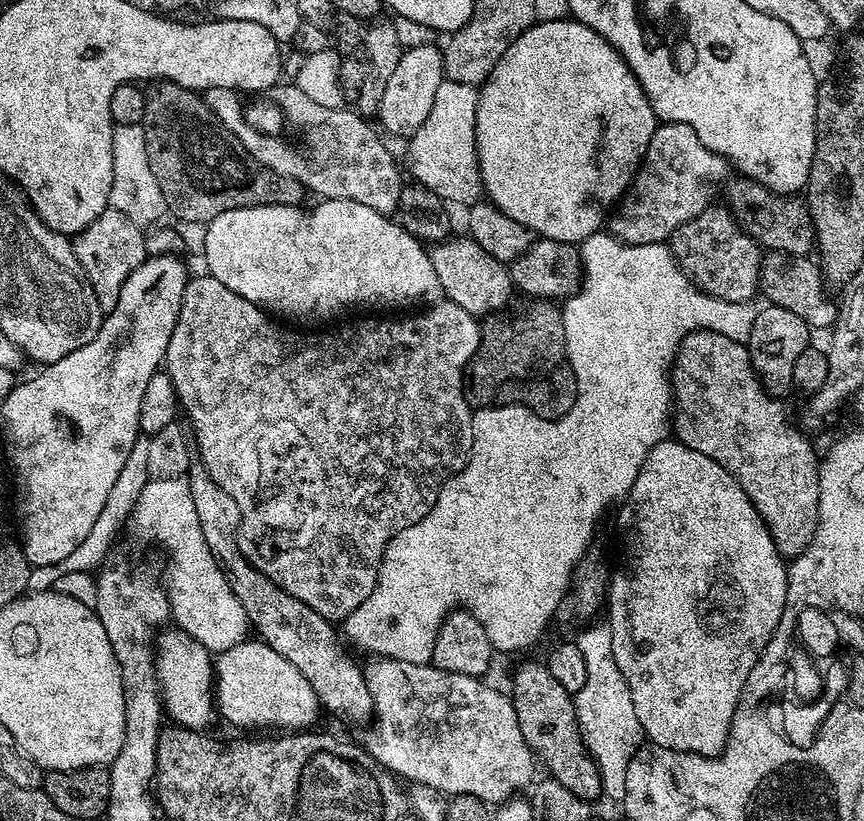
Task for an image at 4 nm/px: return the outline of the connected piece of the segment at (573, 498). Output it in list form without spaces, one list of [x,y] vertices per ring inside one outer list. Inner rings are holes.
[[[601,230],[595,232],[590,238],[586,238],[583,244],[579,245],[580,256],[582,259],[582,287],[575,294],[567,297],[562,304],[562,315],[564,318],[564,333],[566,334],[566,346],[564,351],[566,353],[566,360],[571,365],[574,378],[577,380],[577,393],[580,394],[580,404],[576,404],[576,412],[572,412],[572,416],[568,416],[568,420],[564,420],[564,424],[544,424],[542,418],[530,408],[523,406],[516,406],[512,408],[511,403],[497,405],[496,407],[477,408],[472,414],[472,452],[468,456],[466,466],[462,471],[457,472],[455,476],[451,476],[447,484],[441,488],[438,498],[434,502],[434,506],[430,510],[430,514],[426,514],[426,518],[422,518],[418,522],[414,522],[414,526],[406,526],[406,530],[402,530],[393,540],[384,548],[384,557],[380,563],[380,573],[376,579],[374,590],[370,594],[370,598],[366,598],[366,602],[362,602],[362,606],[358,606],[358,610],[354,610],[348,616],[347,620],[343,621],[342,632],[349,641],[353,640],[358,647],[364,652],[373,652],[371,655],[376,658],[383,658],[385,660],[401,660],[402,662],[414,662],[415,664],[427,664],[431,661],[432,651],[434,650],[434,642],[440,633],[440,625],[444,623],[444,619],[448,617],[450,612],[457,610],[466,610],[474,618],[478,618],[478,622],[482,622],[482,626],[486,630],[486,634],[490,638],[493,649],[497,653],[500,652],[520,652],[523,648],[528,648],[540,636],[540,631],[544,627],[549,627],[552,615],[556,613],[558,602],[562,598],[562,594],[568,592],[568,583],[570,582],[570,569],[572,561],[579,556],[581,548],[584,546],[584,541],[588,538],[588,529],[591,529],[592,519],[596,517],[596,512],[602,507],[603,503],[608,500],[614,500],[613,496],[604,496],[604,492],[622,492],[627,497],[627,492],[624,490],[624,420],[636,420],[636,464],[643,466],[644,459],[648,456],[648,452],[659,440],[665,439],[670,432],[670,369],[674,364],[674,357],[676,351],[680,348],[680,343],[684,341],[684,337],[690,332],[696,331],[698,328],[710,328],[713,332],[724,332],[726,338],[734,338],[741,342],[747,341],[750,330],[754,326],[754,318],[757,314],[755,307],[751,303],[745,302],[742,304],[735,304],[734,302],[726,302],[719,300],[713,296],[707,296],[706,293],[695,288],[688,280],[687,274],[676,265],[676,259],[672,257],[671,247],[667,243],[663,244],[623,244],[621,240],[617,240],[615,236],[609,234],[607,231]]]

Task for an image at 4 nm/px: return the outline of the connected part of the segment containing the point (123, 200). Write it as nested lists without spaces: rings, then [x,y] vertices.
[[[117,124],[112,129],[112,153],[114,154],[114,178],[110,182],[110,194],[108,195],[109,205],[126,218],[130,218],[135,224],[141,226],[152,226],[160,219],[160,215],[165,215],[166,205],[162,186],[158,186],[158,178],[154,178],[154,170],[150,170],[150,158],[146,158],[146,134],[141,125],[120,125]]]

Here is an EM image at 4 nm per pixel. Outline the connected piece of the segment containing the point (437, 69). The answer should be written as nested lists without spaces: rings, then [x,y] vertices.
[[[416,44],[402,54],[394,74],[390,74],[390,82],[382,94],[382,102],[378,119],[392,132],[411,134],[426,122],[426,114],[430,114],[430,106],[434,106],[434,93],[444,81],[444,54],[439,47],[432,44]]]

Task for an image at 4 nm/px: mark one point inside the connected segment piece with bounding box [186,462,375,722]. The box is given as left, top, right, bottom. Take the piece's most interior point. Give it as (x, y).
(301, 635)

